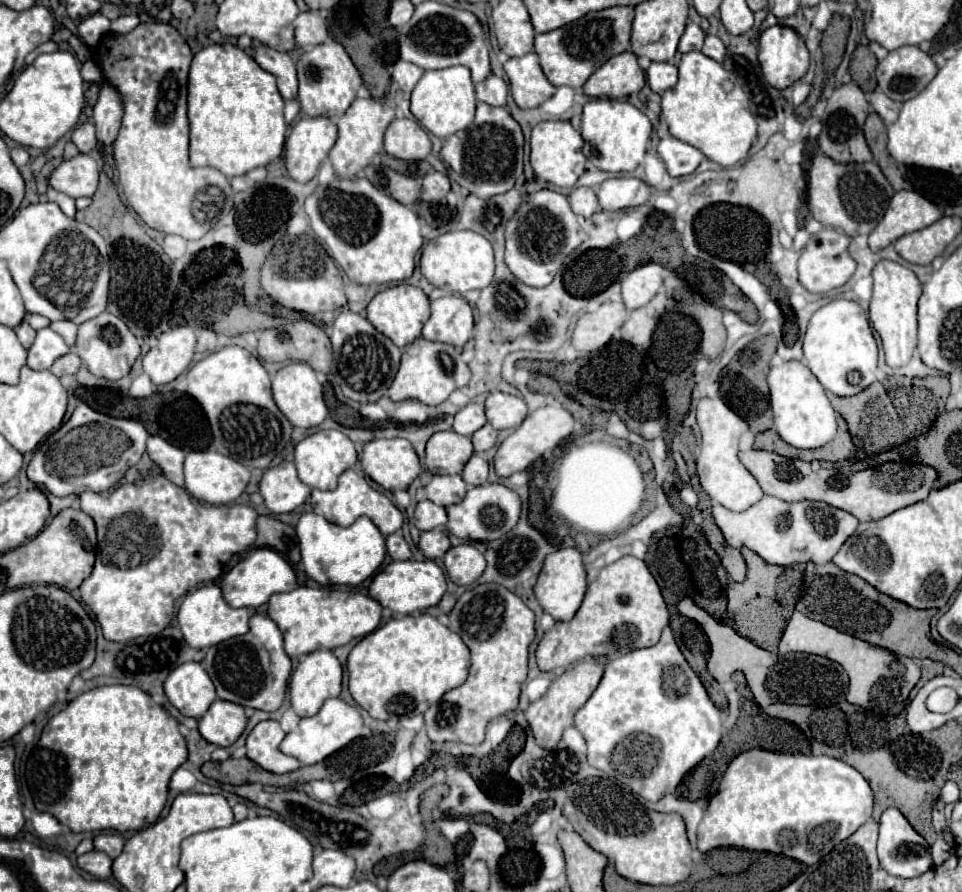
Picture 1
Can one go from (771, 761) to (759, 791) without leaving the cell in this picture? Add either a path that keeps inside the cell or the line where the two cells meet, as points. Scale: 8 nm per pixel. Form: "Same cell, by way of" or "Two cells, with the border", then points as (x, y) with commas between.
Same cell, by way of (769, 779), (761, 794)

